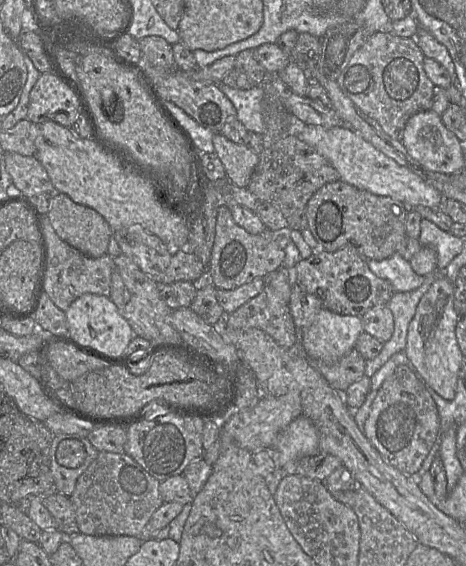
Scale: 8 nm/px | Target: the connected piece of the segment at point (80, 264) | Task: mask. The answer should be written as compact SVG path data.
M26 195L23 196L36 215L44 245L45 265L42 278L43 293L45 292L52 302L64 312L77 298L85 293L109 297L111 276L114 270L114 258L107 253L101 257L90 258L70 246L56 234L47 215L40 214L31 199Z

